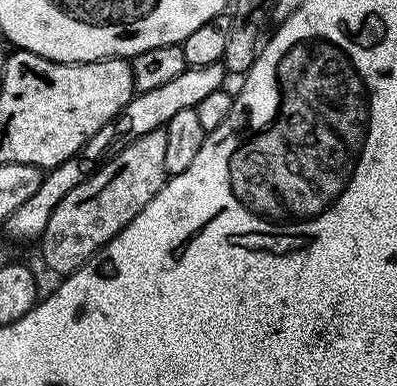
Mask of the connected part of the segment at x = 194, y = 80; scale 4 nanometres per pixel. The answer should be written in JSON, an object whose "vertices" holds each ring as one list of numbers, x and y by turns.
{"vertices":[[222,62,211,63,205,67,187,68,179,77,169,81,166,85,161,85,158,89,153,89,136,94,132,100,116,115,110,123,103,126,98,133,87,143,86,154,99,155,115,138,130,140,151,131,162,128,174,114,181,112,185,108,191,108,200,104,210,93,224,88,227,70]]}

